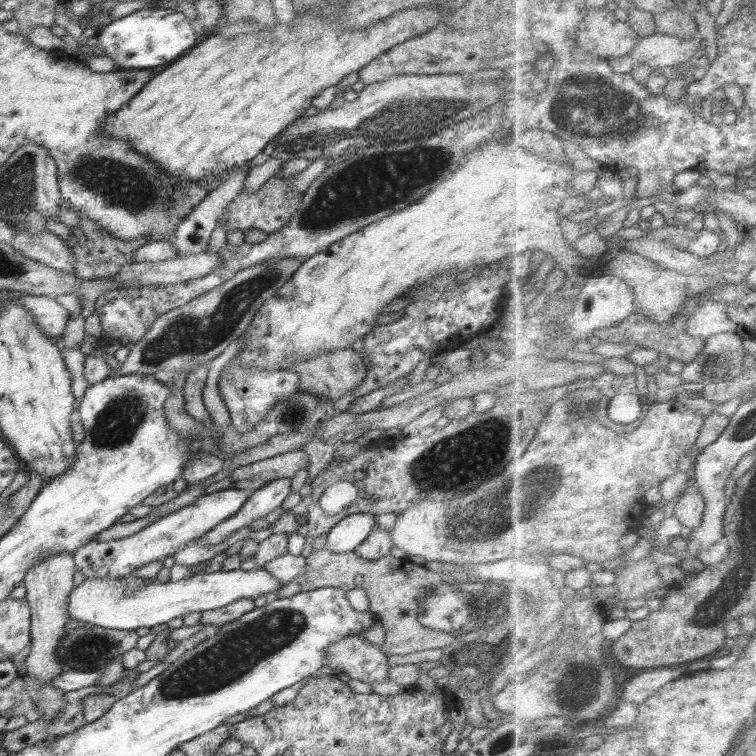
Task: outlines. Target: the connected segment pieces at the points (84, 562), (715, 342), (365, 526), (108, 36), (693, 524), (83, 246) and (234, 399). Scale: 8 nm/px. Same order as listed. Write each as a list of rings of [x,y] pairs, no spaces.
[[[224,489],[200,496],[192,504],[168,513],[133,536],[110,542],[88,542],[73,553],[75,566],[86,580],[96,578],[123,578],[134,574],[134,569],[149,562],[163,561],[171,552],[183,548],[188,542],[201,538],[206,532],[218,526],[220,522],[232,518],[251,495],[252,492],[240,489]]]
[[[720,333],[707,339],[706,349],[682,372],[683,382],[703,382],[706,387],[713,383],[719,383],[728,379],[736,379],[748,369],[744,365],[744,357],[747,356],[745,339],[737,333]]]
[[[354,513],[345,516],[326,533],[325,550],[334,554],[355,552],[368,538],[375,524],[376,518],[371,514]]]
[[[140,9],[100,28],[96,34],[99,38],[97,50],[114,61],[118,69],[144,70],[162,64],[168,66],[201,41],[190,23],[188,16],[176,9]]]
[[[693,482],[687,492],[677,500],[673,514],[682,522],[689,533],[697,529],[705,521],[707,500],[700,485]]]
[[[80,216],[78,228],[80,235],[66,240],[66,243],[70,245],[70,249],[76,255],[76,264],[72,264],[72,271],[74,271],[74,276],[79,279],[106,279],[110,275],[119,273],[122,267],[126,267],[128,263],[136,261],[134,259],[136,249],[144,245],[144,243],[150,242],[150,240],[144,238],[138,238],[138,240],[120,240],[120,238],[108,234],[100,224],[86,218],[86,216]]]
[[[232,359],[221,370],[218,384],[221,396],[229,410],[231,424],[238,431],[245,431],[250,425],[256,427],[256,423],[266,418],[280,399],[300,391],[300,376],[287,368],[270,370],[254,367],[252,371],[250,367],[244,367],[240,361]]]

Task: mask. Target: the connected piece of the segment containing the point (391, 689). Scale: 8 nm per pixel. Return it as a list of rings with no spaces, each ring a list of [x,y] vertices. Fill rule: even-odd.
[[[356,633],[356,635],[348,635],[348,637],[338,639],[338,641],[328,645],[326,665],[324,665],[321,672],[331,674],[334,668],[338,668],[338,670],[346,673],[350,679],[356,678],[364,683],[368,683],[372,687],[374,694],[380,694],[381,696],[400,695],[405,692],[406,688],[391,682],[390,678],[388,678],[390,666],[388,664],[388,656],[381,651],[380,647],[372,645],[372,643],[365,639],[363,633]]]

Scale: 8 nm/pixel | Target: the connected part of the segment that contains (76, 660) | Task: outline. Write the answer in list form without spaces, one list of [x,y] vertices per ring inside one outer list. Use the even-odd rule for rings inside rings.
[[[95,625],[84,626],[84,628],[74,628],[74,630],[67,630],[67,633],[64,633],[62,641],[60,641],[58,647],[56,647],[56,656],[58,656],[60,664],[64,664],[66,671],[102,671],[106,664],[112,662],[116,656],[124,654],[126,650],[132,650],[132,648],[136,646],[138,639],[139,636],[135,631],[118,631]]]

